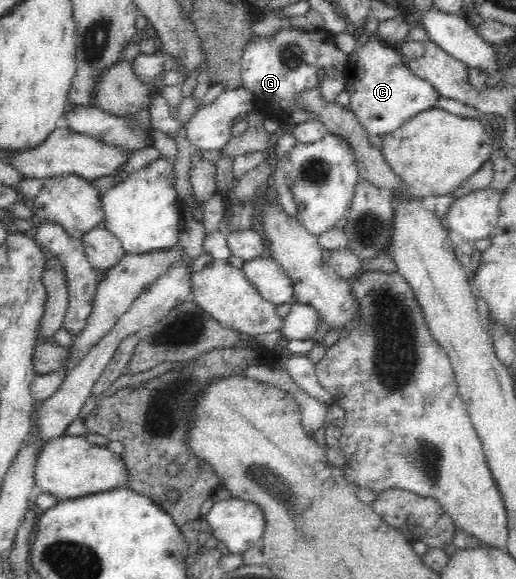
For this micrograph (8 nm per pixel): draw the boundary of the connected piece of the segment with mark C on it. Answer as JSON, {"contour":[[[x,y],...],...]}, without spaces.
{"contour":[[[376,36],[363,38],[357,49],[349,54],[345,70],[346,91],[350,93],[348,108],[357,116],[370,136],[376,135],[381,139],[388,132],[400,128],[412,116],[436,106],[436,99],[439,97],[437,91],[424,78],[415,76],[408,69],[408,65],[404,65],[405,62],[406,59],[398,51],[397,46],[382,43]]]}

